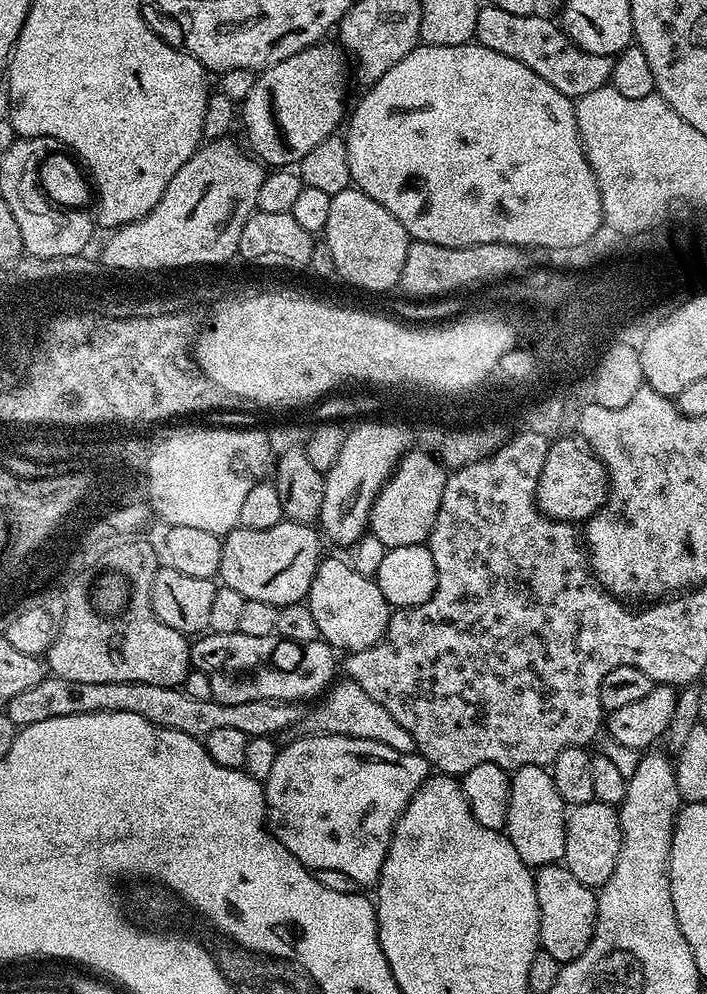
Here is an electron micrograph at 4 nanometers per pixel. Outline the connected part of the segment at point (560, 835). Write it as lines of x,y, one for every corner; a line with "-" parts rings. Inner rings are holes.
522,766
511,773
510,810
506,835
518,850
518,858
530,869
545,868
564,859
566,850
566,805
558,786
554,786
551,771
545,766

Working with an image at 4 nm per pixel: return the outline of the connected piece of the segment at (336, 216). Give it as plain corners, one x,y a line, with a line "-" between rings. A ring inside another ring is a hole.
349,186
332,196
330,218
326,218
322,240
330,246
330,251
334,254
334,266
339,279
344,279
356,288
365,288
368,292
384,292
387,288
395,289
399,285
402,266
406,262
406,250
410,243
408,232
402,226
402,222
398,222
398,218
390,214
390,210
374,202
374,198
370,198
359,188

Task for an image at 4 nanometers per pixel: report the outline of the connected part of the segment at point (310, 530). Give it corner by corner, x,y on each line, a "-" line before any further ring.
287,518
281,520
278,526
270,526
270,530
250,530
237,526
222,539
219,579
223,587
238,590
238,594
242,594
247,600
270,602
277,606
301,603
308,595
316,567
322,559
320,540
322,541
321,533
313,525
299,524

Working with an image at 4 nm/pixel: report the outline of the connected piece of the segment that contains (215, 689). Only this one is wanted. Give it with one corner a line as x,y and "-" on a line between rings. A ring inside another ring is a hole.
209,631
201,635
191,645
191,649
192,668
202,670
202,674
210,678
212,699
223,704
259,700
305,702
320,691
323,693
333,683
332,675
336,668
338,672
337,653
332,645
321,639
309,644
295,644
281,640
275,634
266,638
253,638
241,632
218,634

